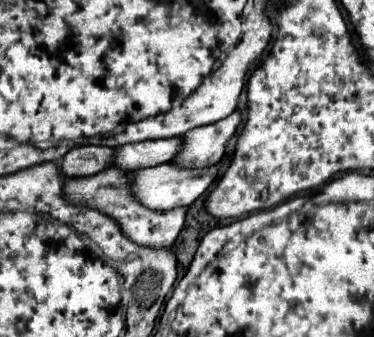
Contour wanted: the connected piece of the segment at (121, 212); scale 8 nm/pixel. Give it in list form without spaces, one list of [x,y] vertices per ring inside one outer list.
[[[108,168],[98,176],[68,178],[66,182],[68,184],[64,186],[64,194],[68,200],[76,204],[86,204],[90,208],[98,208],[100,212],[112,216],[120,224],[122,232],[140,246],[152,246],[152,248],[172,246],[184,226],[188,208],[172,208],[172,212],[152,212],[150,208],[144,208],[144,204],[136,204],[136,200],[132,200],[132,196],[124,192],[124,184],[128,184],[128,170]]]

